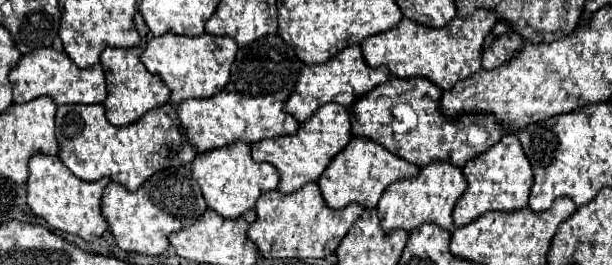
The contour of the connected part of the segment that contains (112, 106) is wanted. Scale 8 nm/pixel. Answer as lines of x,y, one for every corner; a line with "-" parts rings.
142,45
130,47
130,49
106,47
100,55
100,63
104,67
106,85
108,85
108,97
104,101
106,119
114,125
134,123
146,111
160,107
170,99
170,89
166,89
166,83
158,75
148,73
148,69
140,61
140,55
142,55

